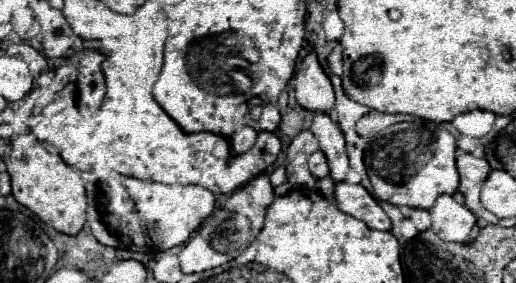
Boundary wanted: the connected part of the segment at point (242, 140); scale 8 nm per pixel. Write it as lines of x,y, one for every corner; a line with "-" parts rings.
239,128
231,138
229,138
229,152
231,156
241,156
245,154
247,150
253,148
255,144
255,138
257,138
257,132
253,128

